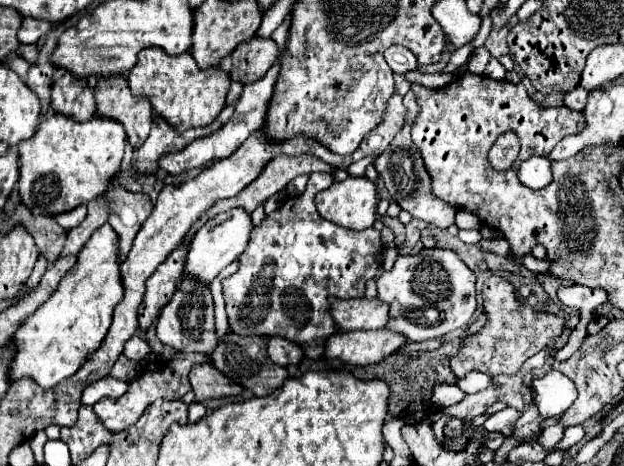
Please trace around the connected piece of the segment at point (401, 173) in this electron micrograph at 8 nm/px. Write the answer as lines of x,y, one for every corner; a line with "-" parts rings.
408,91
404,95
404,105
408,109
406,115
406,125
404,129
394,137
394,141
390,143
390,147
382,153
382,157
376,161
376,171
382,175
384,185
388,189
388,193
392,195
392,199
404,209
410,211
412,217
416,219
424,219
426,223
432,223
440,229
448,229
450,225
456,223
456,213
458,209
450,203
444,203
442,199
434,197
434,193
430,191
430,175
422,163
422,155
420,151
414,147
412,139
410,139
410,127
414,125
414,115
418,115
418,103
416,103
416,95
414,91

